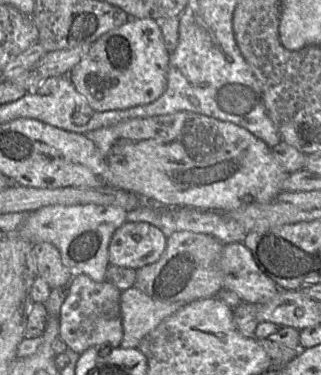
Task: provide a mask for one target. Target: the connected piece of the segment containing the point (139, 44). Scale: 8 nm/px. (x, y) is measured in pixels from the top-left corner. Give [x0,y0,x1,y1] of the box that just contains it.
[68,18,169,110]

